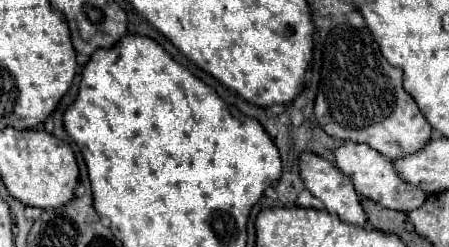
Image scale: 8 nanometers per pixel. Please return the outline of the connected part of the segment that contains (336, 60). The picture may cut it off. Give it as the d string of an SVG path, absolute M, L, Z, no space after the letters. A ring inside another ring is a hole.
M347 23L333 27L325 41L321 83L315 101L315 117L319 125L327 135L337 141L367 143L369 147L393 161L415 153L417 149L425 147L425 143L429 143L429 137L433 137L433 129L419 111L413 97L403 89L401 77L401 69L389 65L389 61L381 55L381 49L377 47L377 41L373 39L369 29L357 29Z

